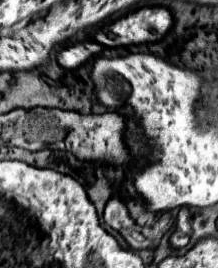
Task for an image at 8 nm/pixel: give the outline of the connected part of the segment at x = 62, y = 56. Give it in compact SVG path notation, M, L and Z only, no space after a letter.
M85 40L85 42L77 42L77 44L71 44L67 48L63 48L59 54L57 54L57 62L61 68L67 68L67 70L75 70L79 68L81 64L85 64L89 58L101 54L103 46L97 44L97 42L91 42L91 40Z

